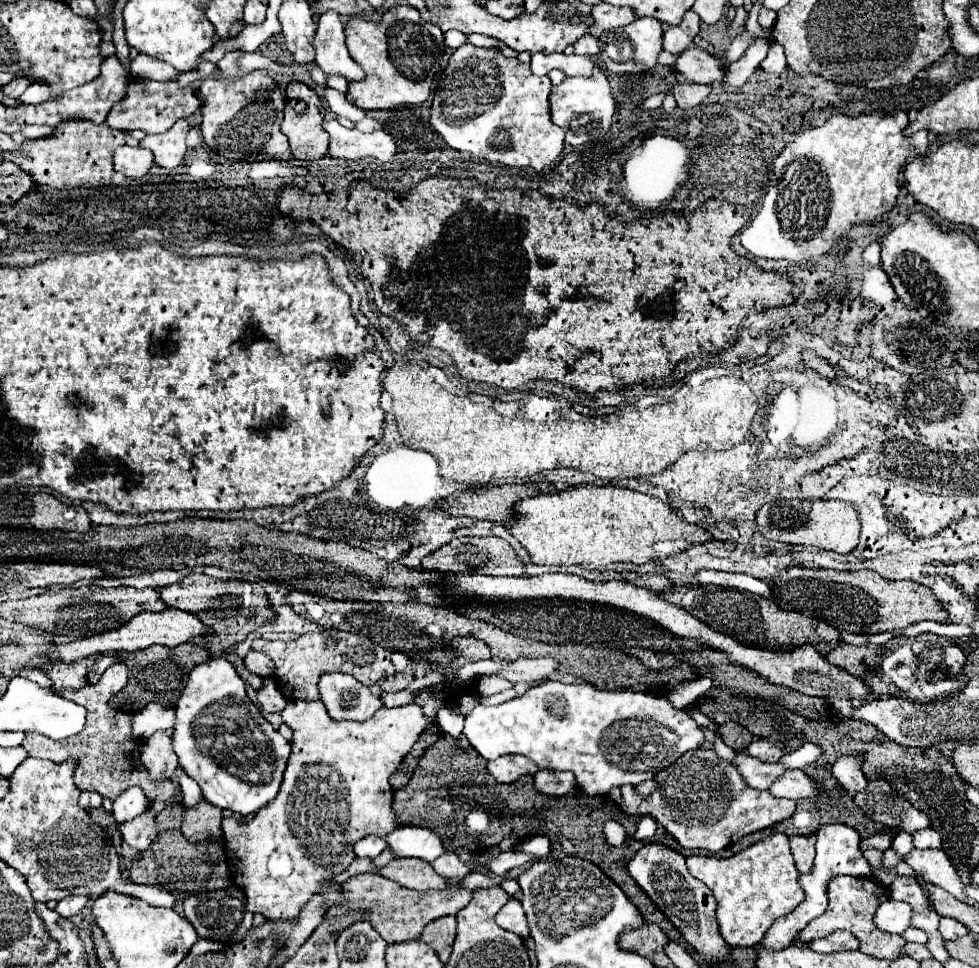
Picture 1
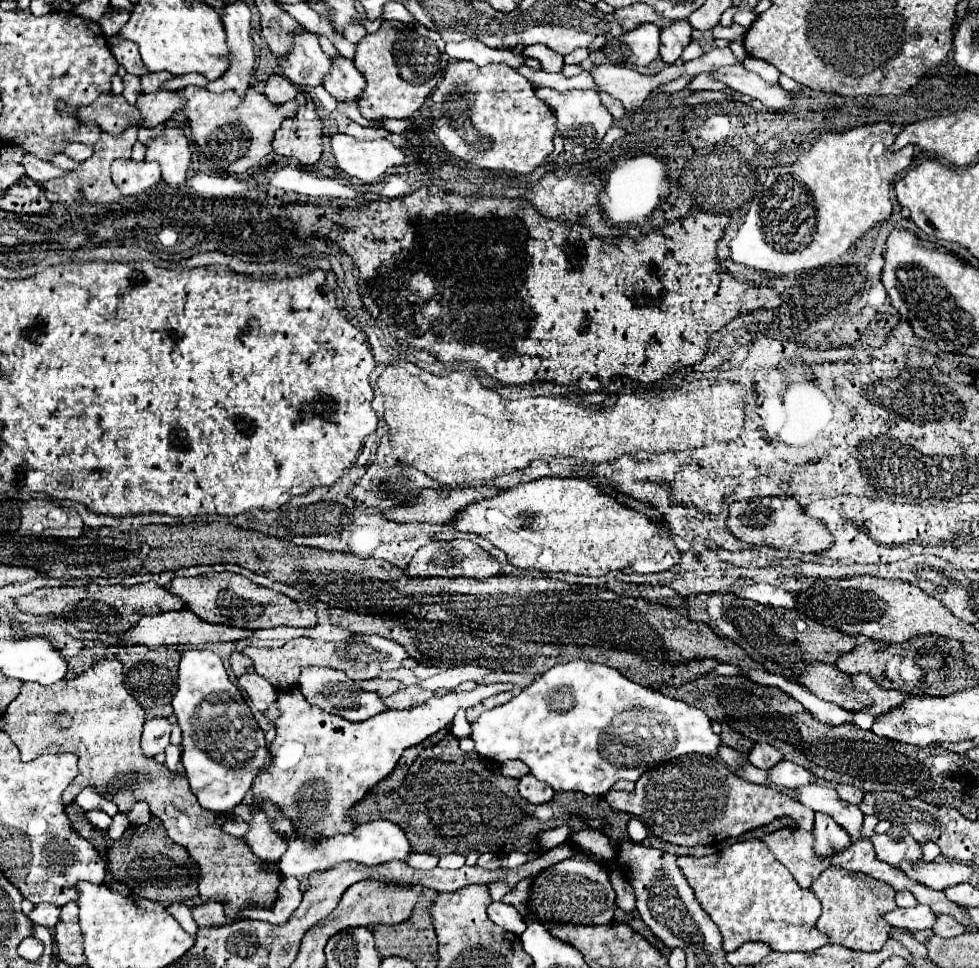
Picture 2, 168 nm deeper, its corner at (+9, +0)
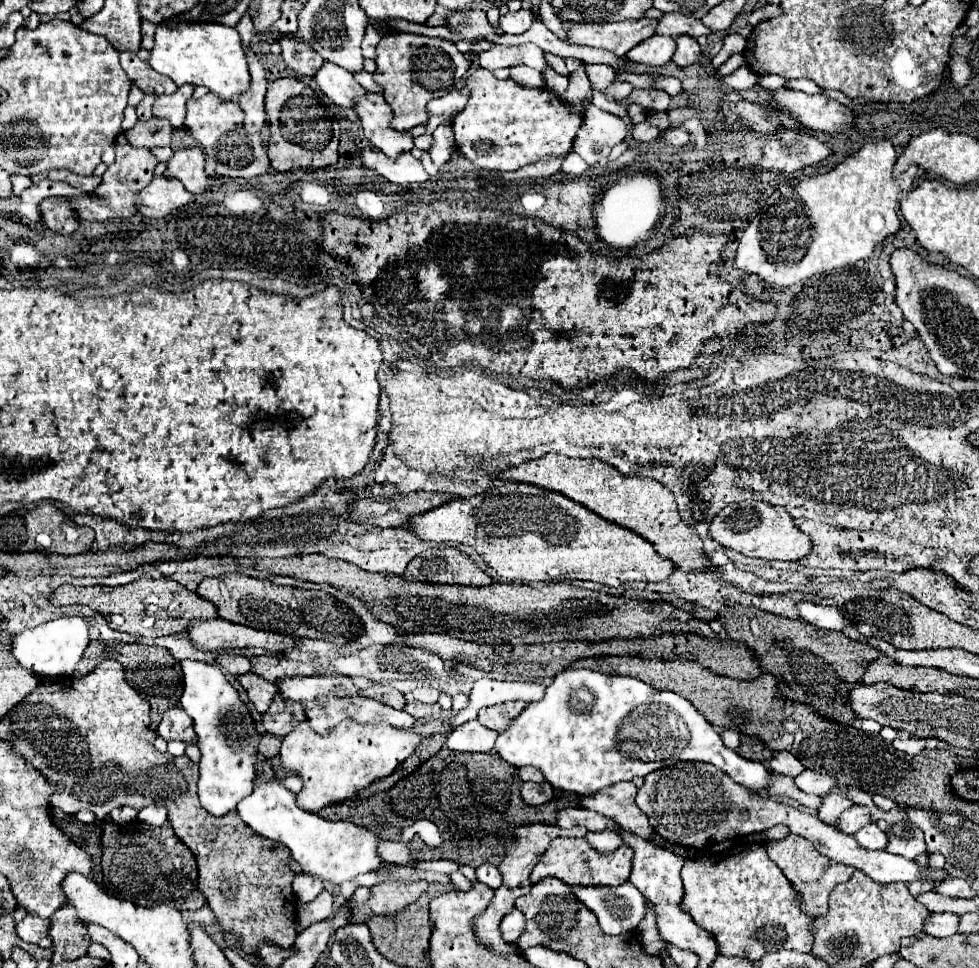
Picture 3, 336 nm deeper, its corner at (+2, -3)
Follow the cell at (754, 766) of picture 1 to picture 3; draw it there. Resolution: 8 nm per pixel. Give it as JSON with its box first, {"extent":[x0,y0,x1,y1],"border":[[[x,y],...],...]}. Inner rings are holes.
{"extent":[795,770,837,796],"border":[[[805,770],[799,778],[795,778],[795,784],[799,790],[807,792],[807,794],[817,794],[817,796],[825,796],[831,788],[837,786],[837,780],[827,776],[827,774],[819,774],[813,770]]]}

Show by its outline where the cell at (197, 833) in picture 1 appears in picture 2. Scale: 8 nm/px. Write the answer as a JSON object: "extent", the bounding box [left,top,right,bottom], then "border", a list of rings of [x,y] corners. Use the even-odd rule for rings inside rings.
{"extent":[4,659,280,919],"border":[[[102,659],[94,667],[90,667],[84,675],[80,675],[76,679],[62,679],[62,681],[50,685],[50,687],[36,685],[36,683],[22,683],[20,695],[8,705],[8,709],[4,713],[4,717],[8,721],[4,731],[20,749],[22,761],[36,759],[42,753],[66,753],[66,751],[70,751],[70,753],[78,755],[78,775],[62,793],[62,799],[64,799],[66,805],[72,803],[74,797],[88,785],[96,785],[96,789],[100,789],[100,793],[104,793],[104,797],[108,797],[108,801],[114,801],[122,813],[128,813],[130,807],[136,801],[146,801],[150,805],[152,815],[156,815],[164,823],[164,829],[170,835],[170,839],[184,845],[188,849],[190,857],[200,865],[200,897],[202,897],[202,901],[214,899],[214,901],[224,901],[224,905],[228,903],[230,905],[228,917],[234,917],[234,919],[236,919],[236,909],[244,907],[244,905],[248,905],[248,907],[272,907],[274,899],[278,897],[276,889],[280,885],[278,883],[278,869],[268,869],[248,849],[244,839],[232,837],[232,835],[222,831],[222,823],[224,823],[226,817],[222,813],[214,813],[214,811],[202,809],[198,805],[196,795],[192,793],[188,779],[184,777],[182,771],[170,773],[166,769],[166,765],[160,765],[154,759],[144,757],[144,753],[140,749],[144,709],[124,689],[122,681],[124,681],[124,673],[122,673],[120,661]],[[58,711],[68,713],[74,719],[72,727],[66,733],[54,731],[52,723],[48,721],[48,713],[58,713]]]}

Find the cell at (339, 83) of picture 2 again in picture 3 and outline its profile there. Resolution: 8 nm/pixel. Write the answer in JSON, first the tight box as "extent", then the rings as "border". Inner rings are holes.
{"extent":[355,94,415,158],"border":[[[367,94],[355,106],[361,126],[365,130],[367,140],[385,152],[389,158],[397,158],[403,152],[411,152],[415,148],[413,136],[409,132],[397,132],[391,128],[393,110],[383,100],[381,94]]]}

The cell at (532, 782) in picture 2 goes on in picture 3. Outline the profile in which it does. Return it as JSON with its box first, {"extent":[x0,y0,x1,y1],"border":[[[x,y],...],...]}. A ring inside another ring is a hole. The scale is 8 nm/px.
{"extent":[521,782,553,806],"border":[[[523,782],[521,784],[521,798],[529,806],[541,806],[553,798],[553,786],[551,784]]]}

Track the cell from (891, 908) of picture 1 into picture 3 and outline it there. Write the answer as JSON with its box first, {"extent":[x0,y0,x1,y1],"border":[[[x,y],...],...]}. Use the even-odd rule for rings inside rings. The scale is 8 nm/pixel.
{"extent":[925,914,959,938],"border":[[[931,914],[927,924],[925,924],[925,932],[935,936],[935,938],[945,938],[957,932],[959,926],[959,916],[957,914]]]}

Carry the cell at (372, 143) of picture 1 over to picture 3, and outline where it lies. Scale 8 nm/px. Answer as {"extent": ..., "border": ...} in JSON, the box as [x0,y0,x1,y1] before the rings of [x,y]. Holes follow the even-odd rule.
{"extent":[361,148,429,188],"border":[[[365,148],[361,154],[361,162],[365,168],[375,170],[389,182],[401,184],[405,188],[415,188],[421,182],[429,180],[429,174],[425,172],[421,160],[413,158],[411,154],[403,154],[397,160],[391,160],[379,148]]]}

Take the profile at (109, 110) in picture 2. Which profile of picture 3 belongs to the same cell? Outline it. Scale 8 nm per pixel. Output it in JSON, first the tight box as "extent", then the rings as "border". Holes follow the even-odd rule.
{"extent":[125,118,171,148],"border":[[[151,118],[149,122],[137,122],[133,130],[125,132],[129,144],[139,148],[157,148],[157,146],[169,146],[171,144],[171,124],[163,118]]]}

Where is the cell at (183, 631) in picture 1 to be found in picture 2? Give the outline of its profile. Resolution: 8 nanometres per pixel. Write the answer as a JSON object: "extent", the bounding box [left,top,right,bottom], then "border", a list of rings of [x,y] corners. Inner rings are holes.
{"extent":[116,609,252,649],"border":[[[188,609],[182,611],[166,611],[160,615],[142,615],[136,625],[132,625],[128,631],[124,631],[116,643],[122,647],[128,645],[148,645],[152,649],[162,645],[204,645],[204,643],[216,643],[216,641],[238,641],[244,637],[250,637],[252,631],[248,629],[236,629],[226,625],[210,625],[206,621],[200,621],[196,615],[192,615]]]}

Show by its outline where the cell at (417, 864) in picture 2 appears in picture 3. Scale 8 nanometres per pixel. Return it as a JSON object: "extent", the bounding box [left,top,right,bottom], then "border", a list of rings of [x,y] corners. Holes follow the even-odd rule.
{"extent":[377,842,415,864],"border":[[[379,842],[377,852],[387,862],[395,862],[395,864],[411,864],[411,862],[415,862],[409,848],[405,846],[405,842]]]}

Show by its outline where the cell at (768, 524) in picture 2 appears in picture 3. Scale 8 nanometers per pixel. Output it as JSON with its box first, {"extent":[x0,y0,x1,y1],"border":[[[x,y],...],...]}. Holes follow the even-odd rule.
{"extent":[709,502,811,560],"border":[[[739,502],[725,506],[709,524],[709,536],[723,548],[731,548],[749,558],[765,560],[801,560],[811,552],[811,540],[807,534],[793,526],[793,518],[781,506],[767,502]]]}

